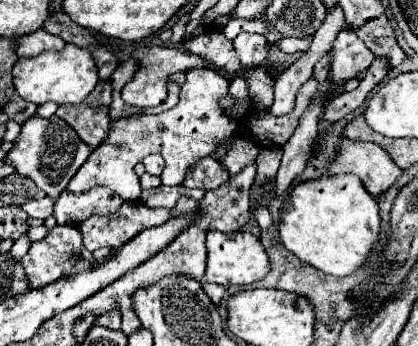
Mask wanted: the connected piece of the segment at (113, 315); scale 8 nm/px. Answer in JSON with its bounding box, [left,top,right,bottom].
[98,309,120,329]

